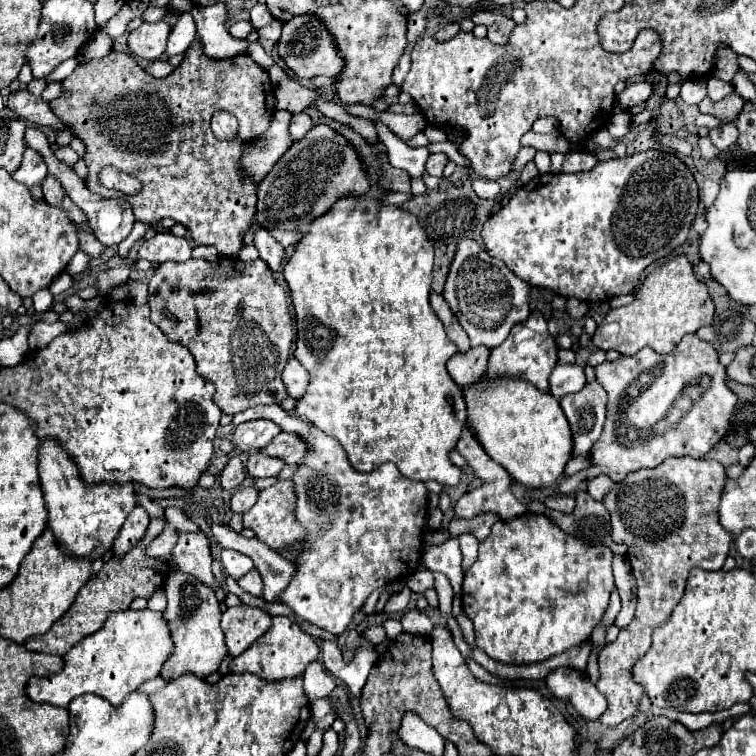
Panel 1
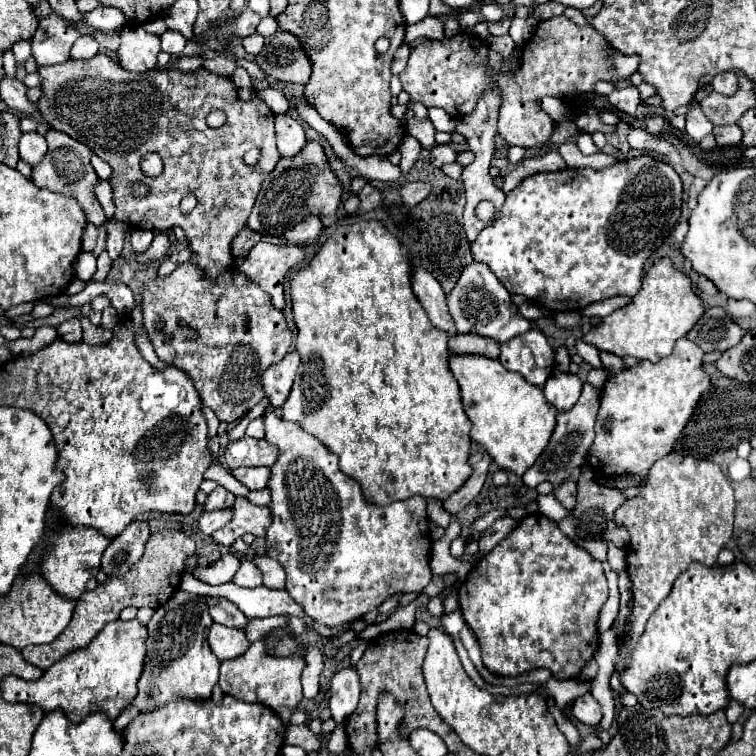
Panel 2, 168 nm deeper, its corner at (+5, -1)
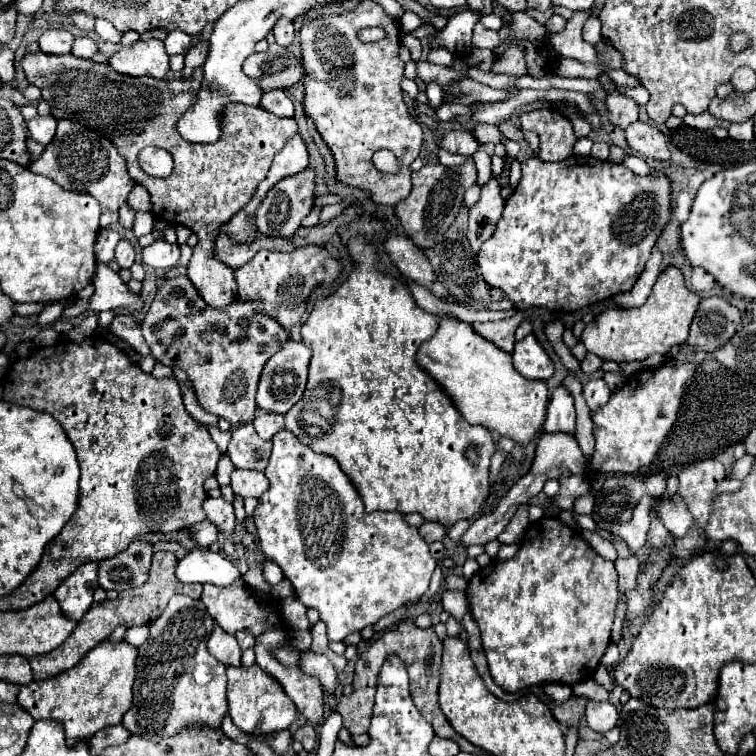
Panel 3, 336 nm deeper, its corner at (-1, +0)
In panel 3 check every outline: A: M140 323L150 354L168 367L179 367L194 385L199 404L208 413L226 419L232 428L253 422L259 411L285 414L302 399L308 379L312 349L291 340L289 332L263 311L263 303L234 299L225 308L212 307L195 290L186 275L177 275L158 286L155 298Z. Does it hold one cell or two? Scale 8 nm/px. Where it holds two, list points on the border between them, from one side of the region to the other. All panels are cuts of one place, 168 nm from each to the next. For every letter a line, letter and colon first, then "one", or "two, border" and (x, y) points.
A: two, border (290, 340), (273, 354), (262, 367), (255, 388), (255, 402), (259, 410)

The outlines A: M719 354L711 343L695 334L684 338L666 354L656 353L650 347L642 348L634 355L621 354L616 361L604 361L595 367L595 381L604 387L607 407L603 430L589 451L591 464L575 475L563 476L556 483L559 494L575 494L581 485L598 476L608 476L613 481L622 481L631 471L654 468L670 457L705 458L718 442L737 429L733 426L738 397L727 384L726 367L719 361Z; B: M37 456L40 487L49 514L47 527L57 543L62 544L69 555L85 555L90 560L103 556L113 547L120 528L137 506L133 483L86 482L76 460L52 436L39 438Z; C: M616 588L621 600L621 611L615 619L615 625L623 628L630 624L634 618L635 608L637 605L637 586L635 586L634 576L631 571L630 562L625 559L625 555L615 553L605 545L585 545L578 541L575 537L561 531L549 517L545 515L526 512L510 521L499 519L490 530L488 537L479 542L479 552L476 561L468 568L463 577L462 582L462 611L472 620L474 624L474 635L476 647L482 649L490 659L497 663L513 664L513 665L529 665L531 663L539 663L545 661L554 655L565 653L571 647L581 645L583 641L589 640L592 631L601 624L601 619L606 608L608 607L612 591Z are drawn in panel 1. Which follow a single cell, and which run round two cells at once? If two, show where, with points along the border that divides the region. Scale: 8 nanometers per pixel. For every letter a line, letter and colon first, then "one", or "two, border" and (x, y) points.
A: one
B: one
C: two, border (616, 553), (612, 558), (611, 564), (615, 587)

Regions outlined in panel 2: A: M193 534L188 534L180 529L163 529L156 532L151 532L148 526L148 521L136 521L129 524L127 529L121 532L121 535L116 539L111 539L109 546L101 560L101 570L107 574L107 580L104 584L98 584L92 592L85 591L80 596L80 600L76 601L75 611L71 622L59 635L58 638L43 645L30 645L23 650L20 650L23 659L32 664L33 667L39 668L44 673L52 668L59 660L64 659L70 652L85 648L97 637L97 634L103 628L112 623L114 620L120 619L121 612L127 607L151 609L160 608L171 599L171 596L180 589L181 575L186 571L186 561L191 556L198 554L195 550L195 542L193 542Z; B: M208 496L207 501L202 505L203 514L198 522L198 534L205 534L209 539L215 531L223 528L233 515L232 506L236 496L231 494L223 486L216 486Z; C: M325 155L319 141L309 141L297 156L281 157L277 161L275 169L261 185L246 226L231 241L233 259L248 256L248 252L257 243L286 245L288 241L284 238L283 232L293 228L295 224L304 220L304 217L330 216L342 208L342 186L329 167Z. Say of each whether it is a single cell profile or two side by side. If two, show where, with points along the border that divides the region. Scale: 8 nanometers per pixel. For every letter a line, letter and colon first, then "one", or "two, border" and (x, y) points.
A: two, border (152, 532), (147, 538), (140, 558), (121, 576), (114, 577), (109, 575), (107, 577)
B: two, border (231, 508), (217, 510), (204, 511)
C: two, border (246, 226), (261, 233), (282, 236)

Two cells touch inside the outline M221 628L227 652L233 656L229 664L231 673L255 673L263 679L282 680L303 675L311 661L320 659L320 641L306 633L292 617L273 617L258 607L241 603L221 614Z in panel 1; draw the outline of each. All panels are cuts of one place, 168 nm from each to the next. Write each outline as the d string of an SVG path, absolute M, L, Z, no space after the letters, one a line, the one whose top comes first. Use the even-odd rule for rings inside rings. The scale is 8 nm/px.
M241 603L221 614L221 628L227 652L237 657L269 631L272 616L266 611Z
M285 615L272 616L272 625L262 637L258 638L246 651L233 657L229 664L231 673L255 673L267 680L282 680L303 675L311 661L320 659L320 641L302 629L298 621Z

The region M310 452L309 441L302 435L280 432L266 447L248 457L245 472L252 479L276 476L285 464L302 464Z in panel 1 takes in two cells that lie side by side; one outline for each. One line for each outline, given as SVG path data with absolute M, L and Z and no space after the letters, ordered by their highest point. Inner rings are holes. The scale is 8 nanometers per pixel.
M280 432L261 450L265 455L283 459L287 465L302 464L302 461L311 452L309 441L306 438L299 433L290 432Z
M257 450L248 457L245 472L247 472L252 479L276 476L280 474L280 470L284 468L284 465L285 461L283 461L283 459L265 455L265 453L262 453L262 450Z

